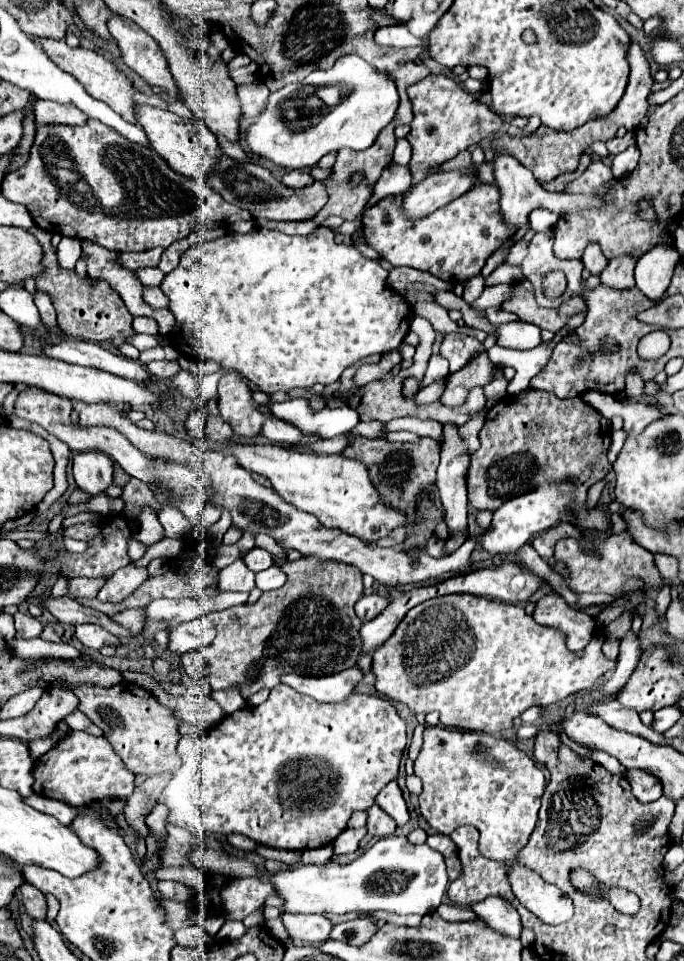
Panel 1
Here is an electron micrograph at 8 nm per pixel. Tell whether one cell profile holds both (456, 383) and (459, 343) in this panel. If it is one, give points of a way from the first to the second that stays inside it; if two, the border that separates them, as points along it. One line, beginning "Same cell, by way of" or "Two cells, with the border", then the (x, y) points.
Two cells, with the border (450, 373), (458, 372), (459, 370), (461, 370), (462, 367), (466, 366), (466, 363), (470, 362), (470, 359), (474, 358), (474, 355), (486, 351)

